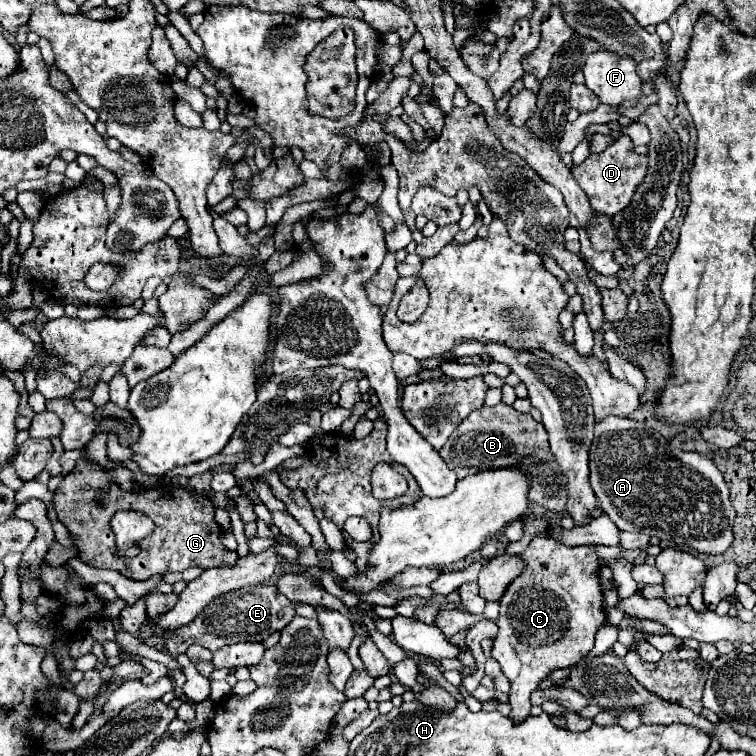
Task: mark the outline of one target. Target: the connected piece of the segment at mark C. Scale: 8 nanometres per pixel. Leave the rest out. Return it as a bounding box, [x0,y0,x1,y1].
[492,532,606,722]

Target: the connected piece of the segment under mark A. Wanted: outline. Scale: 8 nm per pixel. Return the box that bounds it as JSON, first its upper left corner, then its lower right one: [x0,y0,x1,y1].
[590,416,736,554]

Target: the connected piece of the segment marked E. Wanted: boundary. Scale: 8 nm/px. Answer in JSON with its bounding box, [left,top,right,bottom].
[164,584,294,654]

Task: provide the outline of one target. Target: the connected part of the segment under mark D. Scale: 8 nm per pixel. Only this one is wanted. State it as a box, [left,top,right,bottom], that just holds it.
[572,134,648,216]

